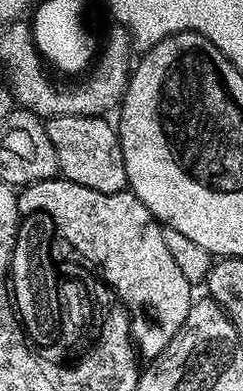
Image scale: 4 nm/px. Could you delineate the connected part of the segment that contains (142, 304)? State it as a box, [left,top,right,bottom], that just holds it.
[17,175,195,359]

